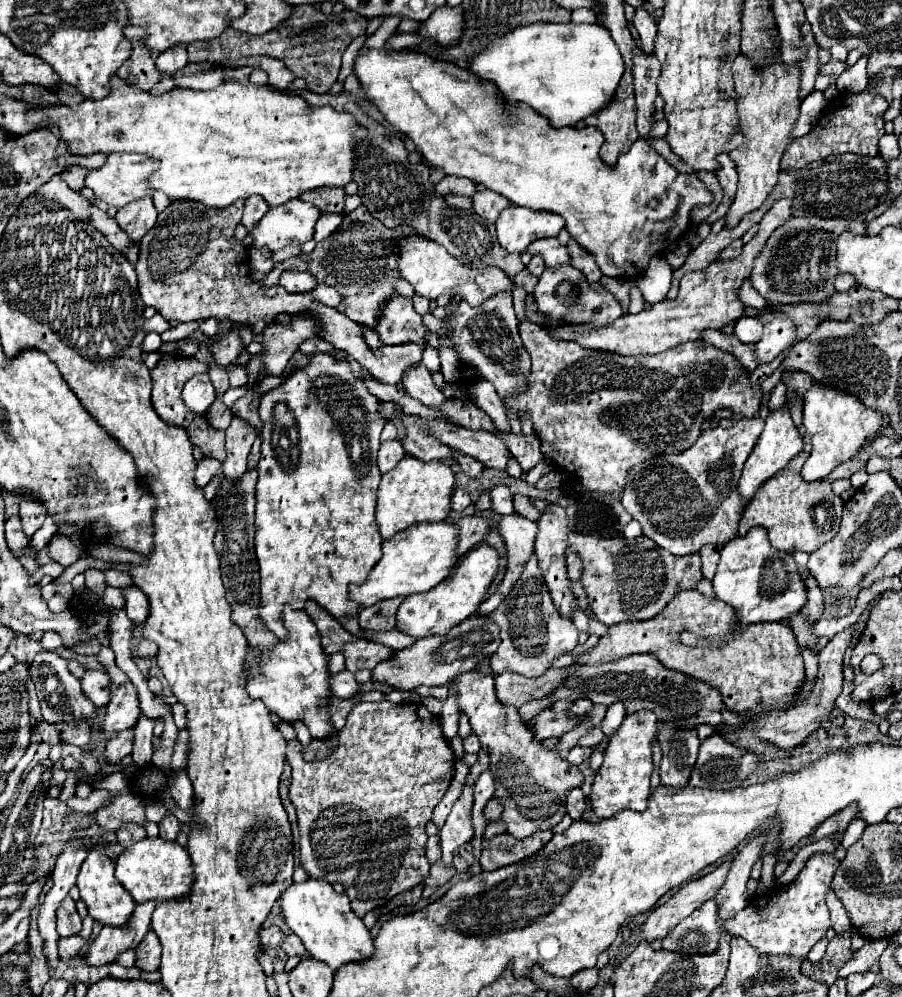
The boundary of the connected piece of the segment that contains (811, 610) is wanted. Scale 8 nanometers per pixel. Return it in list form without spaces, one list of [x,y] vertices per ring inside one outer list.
[[[804,574],[804,576],[802,576],[802,580],[804,580],[806,590],[808,590],[808,600],[806,600],[806,604],[802,606],[802,612],[808,616],[808,620],[816,622],[816,620],[822,616],[822,612],[824,612],[822,590],[818,588],[816,580],[814,580],[810,574]]]

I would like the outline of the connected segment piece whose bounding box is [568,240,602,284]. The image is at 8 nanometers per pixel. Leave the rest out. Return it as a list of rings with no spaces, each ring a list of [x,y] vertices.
[[[570,240],[570,242],[568,242],[568,252],[570,252],[570,256],[572,256],[570,266],[580,268],[580,270],[584,272],[584,276],[588,278],[588,282],[592,282],[592,284],[594,284],[594,282],[600,282],[602,272],[600,272],[600,268],[598,268],[598,264],[596,264],[596,260],[594,260],[592,254],[588,254],[582,246],[578,246],[576,240]]]

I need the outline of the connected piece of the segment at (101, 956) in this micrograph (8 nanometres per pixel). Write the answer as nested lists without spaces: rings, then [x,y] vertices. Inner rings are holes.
[[[156,902],[138,904],[132,916],[132,924],[128,928],[102,926],[98,938],[90,944],[88,952],[84,954],[86,964],[88,966],[108,966],[116,962],[116,958],[122,952],[130,948],[138,948],[138,944],[150,930],[150,916],[154,908],[156,908]]]

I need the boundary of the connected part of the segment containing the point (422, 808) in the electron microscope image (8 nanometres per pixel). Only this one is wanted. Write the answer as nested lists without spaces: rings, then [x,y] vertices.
[[[388,700],[384,702],[360,702],[356,704],[356,708],[352,708],[346,726],[338,732],[338,748],[334,750],[334,754],[326,760],[316,760],[316,762],[306,762],[302,760],[302,748],[298,740],[287,741],[286,760],[292,766],[292,784],[290,784],[290,800],[296,808],[298,814],[298,826],[300,826],[300,862],[304,866],[304,870],[310,874],[310,878],[320,878],[326,880],[330,884],[340,882],[350,898],[352,904],[352,912],[358,918],[364,918],[370,910],[384,906],[390,898],[394,898],[396,894],[402,894],[418,884],[422,884],[428,878],[428,870],[430,870],[430,862],[426,858],[426,824],[430,822],[432,810],[434,806],[442,800],[446,788],[452,782],[452,770],[454,770],[454,754],[450,744],[444,740],[442,736],[442,728],[440,728],[440,720],[436,716],[432,716],[430,712],[420,712],[420,704],[392,704]]]

